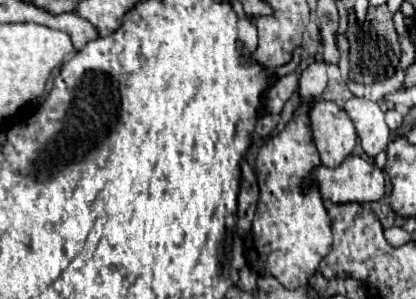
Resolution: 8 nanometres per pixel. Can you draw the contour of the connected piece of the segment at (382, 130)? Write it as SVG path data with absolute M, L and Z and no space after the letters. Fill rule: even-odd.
M352 97L344 109L356 125L356 131L366 155L376 157L380 151L386 151L386 145L390 143L392 133L384 121L384 113L378 107L378 103Z

